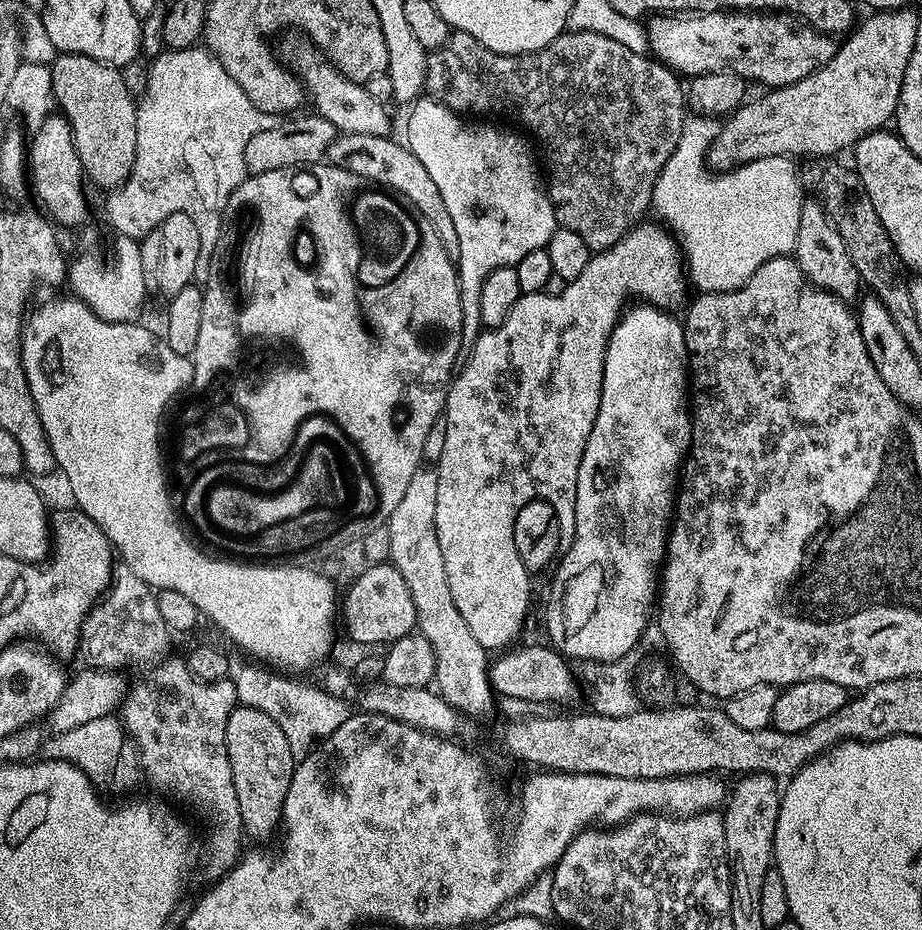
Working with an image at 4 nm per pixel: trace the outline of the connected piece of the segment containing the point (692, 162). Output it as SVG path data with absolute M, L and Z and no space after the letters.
M692 114L687 117L682 126L682 132L678 138L678 146L674 150L674 154L670 154L670 158L666 162L666 166L662 166L662 170L656 179L656 185L652 191L652 207L651 211L656 212L655 219L662 222L663 227L667 228L671 235L675 236L676 243L680 245L681 253L684 257L686 265L686 276L690 281L693 289L700 292L733 292L741 288L750 278L750 274L754 274L754 270L758 270L758 266L762 266L762 262L770 262L770 258L778 258L795 253L796 239L798 238L798 226L800 225L800 215L802 214L802 206L806 199L805 189L802 187L802 176L791 159L788 158L769 158L766 160L755 160L749 164L742 164L739 168L732 169L731 172L715 173L706 170L706 157L708 148L712 145L712 140L720 132L720 124L711 116L702 116Z

